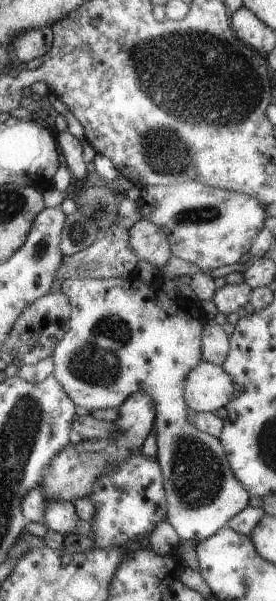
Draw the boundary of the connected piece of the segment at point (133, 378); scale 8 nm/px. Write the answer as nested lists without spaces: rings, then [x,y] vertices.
[[[135,273],[127,276],[126,278],[109,278],[109,279],[66,279],[58,284],[59,291],[63,292],[70,299],[73,313],[70,315],[70,331],[61,339],[57,346],[55,346],[54,353],[52,354],[54,361],[54,373],[56,380],[60,386],[65,389],[67,395],[81,407],[85,407],[89,412],[91,410],[113,409],[118,408],[126,401],[130,395],[137,394],[138,391],[144,391],[154,401],[157,409],[157,419],[155,421],[155,439],[157,442],[157,461],[162,467],[163,481],[165,481],[166,495],[168,499],[168,509],[166,520],[173,526],[177,535],[181,540],[188,542],[202,542],[204,539],[210,538],[216,531],[222,529],[227,525],[234,515],[239,511],[245,510],[249,497],[249,490],[243,487],[243,484],[234,475],[233,469],[230,467],[229,457],[226,455],[225,445],[221,440],[215,436],[209,435],[207,432],[199,431],[190,420],[192,410],[184,400],[184,381],[187,374],[197,367],[202,361],[202,331],[203,318],[205,314],[200,308],[198,302],[192,301],[189,298],[178,296],[175,299],[169,299],[167,295],[161,290],[160,280],[153,281],[150,285],[145,285],[140,279],[137,279]]]

